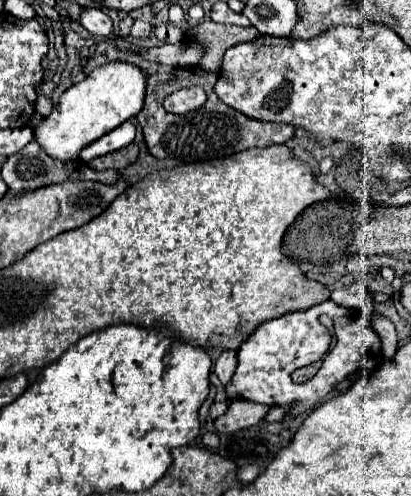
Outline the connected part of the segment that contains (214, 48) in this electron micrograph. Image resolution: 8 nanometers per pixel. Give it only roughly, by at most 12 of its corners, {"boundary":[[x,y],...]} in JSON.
{"boundary":[[201,21],[185,31],[199,43],[199,69],[217,73],[223,53],[259,35],[255,27]]}

